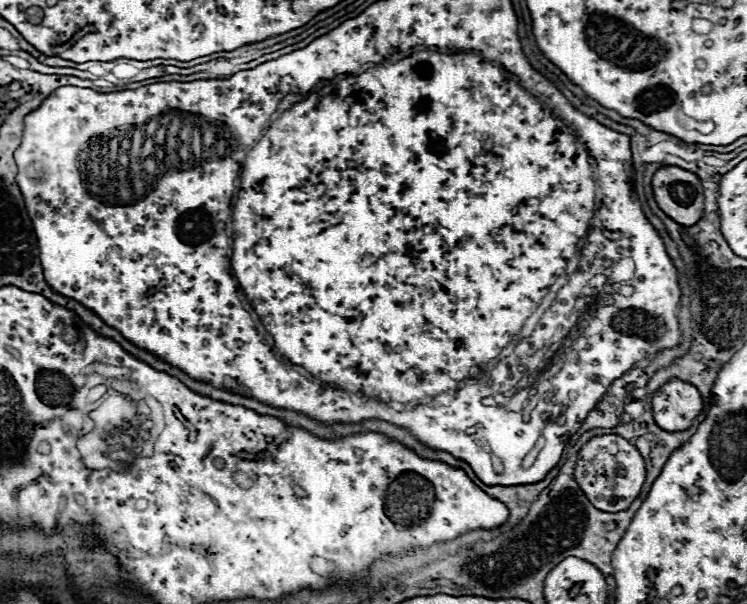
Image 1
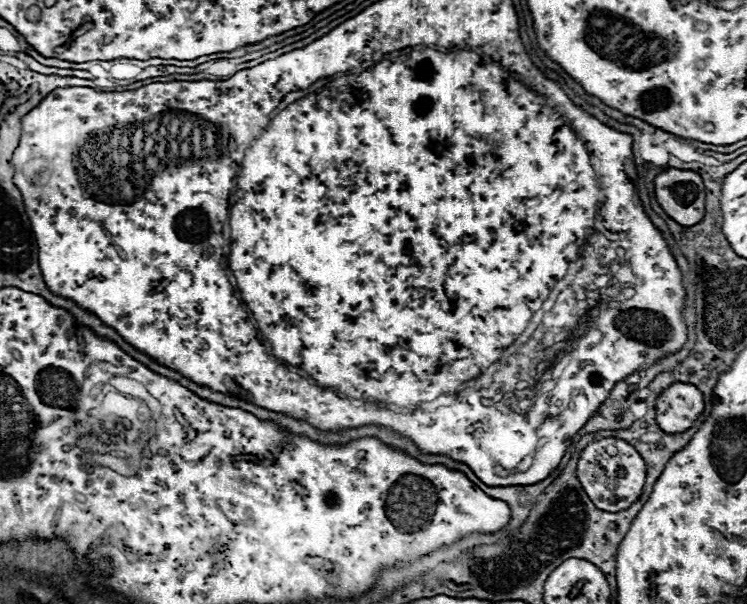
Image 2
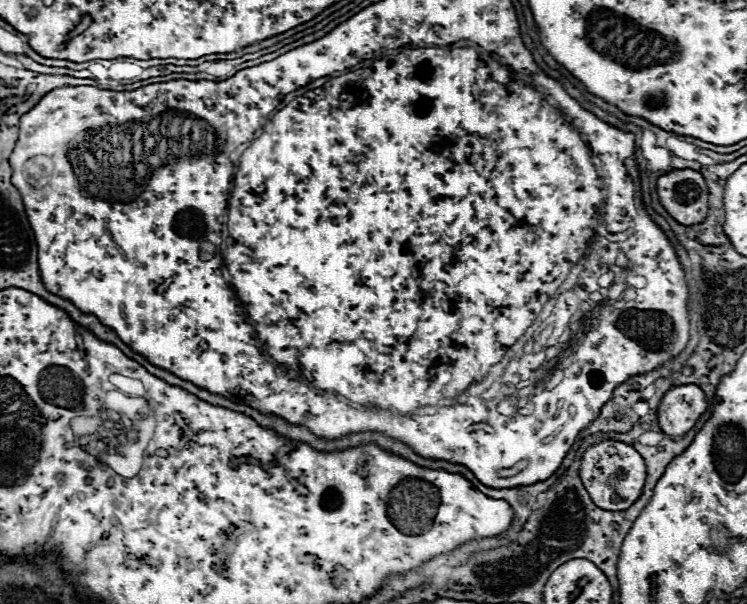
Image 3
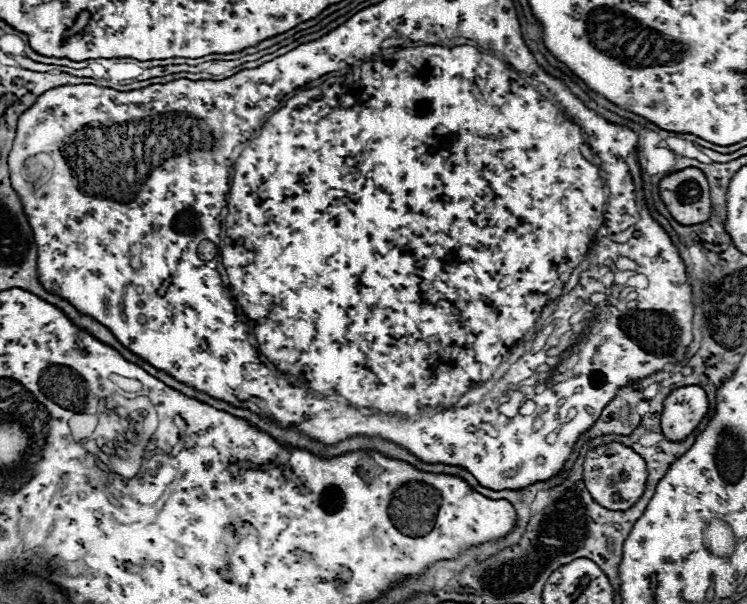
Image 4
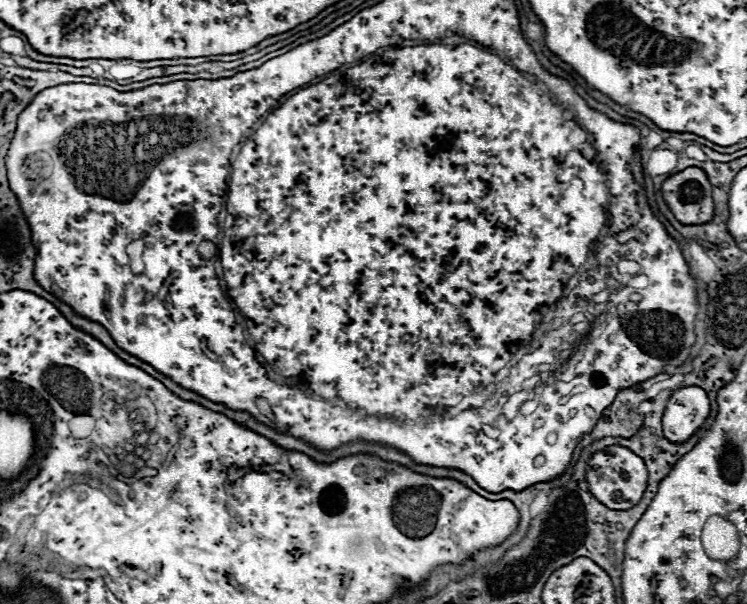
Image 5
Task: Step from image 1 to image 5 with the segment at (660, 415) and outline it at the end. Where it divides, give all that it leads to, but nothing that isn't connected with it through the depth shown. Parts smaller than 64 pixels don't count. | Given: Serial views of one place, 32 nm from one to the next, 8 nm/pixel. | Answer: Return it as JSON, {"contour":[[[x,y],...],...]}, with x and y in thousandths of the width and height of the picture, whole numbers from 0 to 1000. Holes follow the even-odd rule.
{"contour":[[[918,639],[902,646],[902,652],[894,659],[886,689],[889,722],[897,732],[916,732],[940,705],[948,685],[950,685],[950,662],[940,642]]]}

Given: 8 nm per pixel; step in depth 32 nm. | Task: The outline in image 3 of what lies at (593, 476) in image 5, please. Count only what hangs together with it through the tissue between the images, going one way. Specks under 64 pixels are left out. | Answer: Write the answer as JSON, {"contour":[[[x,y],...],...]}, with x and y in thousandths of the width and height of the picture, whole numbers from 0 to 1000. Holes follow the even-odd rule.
{"contour":[[[809,728],[793,735],[779,752],[776,795],[801,841],[830,848],[843,841],[843,834],[849,834],[849,828],[854,828],[854,821],[859,818],[859,805],[865,795],[865,768],[846,738],[827,728]]]}

